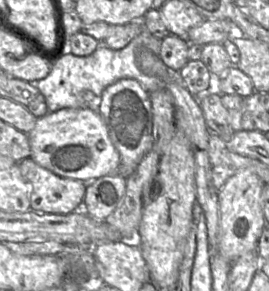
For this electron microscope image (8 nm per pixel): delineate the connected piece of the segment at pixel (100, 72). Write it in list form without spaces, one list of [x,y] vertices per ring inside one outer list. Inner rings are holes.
[[[145,29],[120,50],[114,50],[101,44],[88,56],[76,56],[66,51],[59,59],[52,62],[51,70],[47,77],[35,82],[35,85],[43,94],[49,112],[62,108],[85,108],[88,106],[98,110],[104,89],[123,78],[136,79],[148,93],[151,93],[164,88],[164,82],[159,77],[149,76],[140,70],[136,63],[137,50],[139,48],[148,48],[159,56],[161,42],[161,39],[156,38]],[[83,90],[91,90],[95,94],[92,102],[83,100],[81,96]]]

